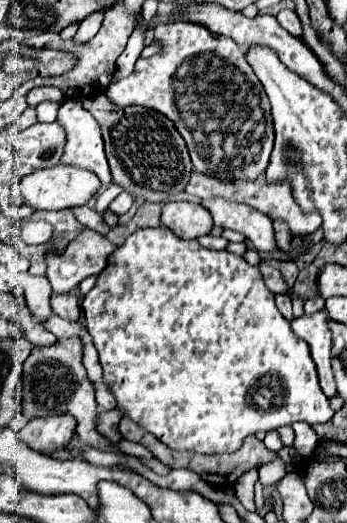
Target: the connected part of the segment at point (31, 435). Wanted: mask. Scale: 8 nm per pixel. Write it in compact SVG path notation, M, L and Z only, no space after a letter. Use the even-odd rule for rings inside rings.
M71 415L55 417L35 417L23 429L19 429L19 439L39 453L51 453L53 449L65 447L73 437L77 421Z

